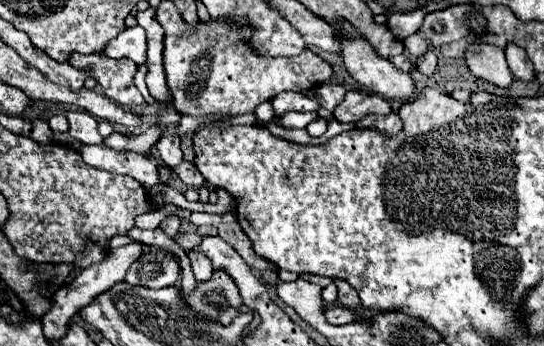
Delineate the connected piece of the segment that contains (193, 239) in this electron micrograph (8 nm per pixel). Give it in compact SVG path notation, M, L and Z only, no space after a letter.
M199 229L199 231L195 231L195 233L179 233L179 235L173 237L173 241L175 241L183 251L189 251L189 249L193 249L193 247L199 245L199 241L201 241L201 237L203 237L205 233L207 233L207 229Z

